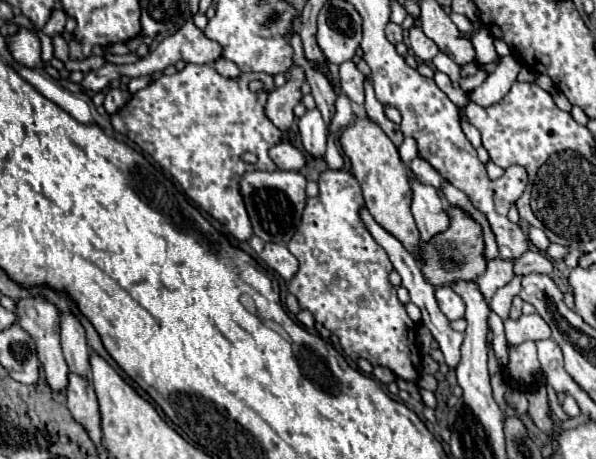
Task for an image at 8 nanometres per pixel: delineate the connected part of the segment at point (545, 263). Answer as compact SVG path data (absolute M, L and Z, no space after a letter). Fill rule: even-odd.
M526 251L515 261L513 271L516 275L528 275L532 271L550 275L552 272L552 263L540 251Z

